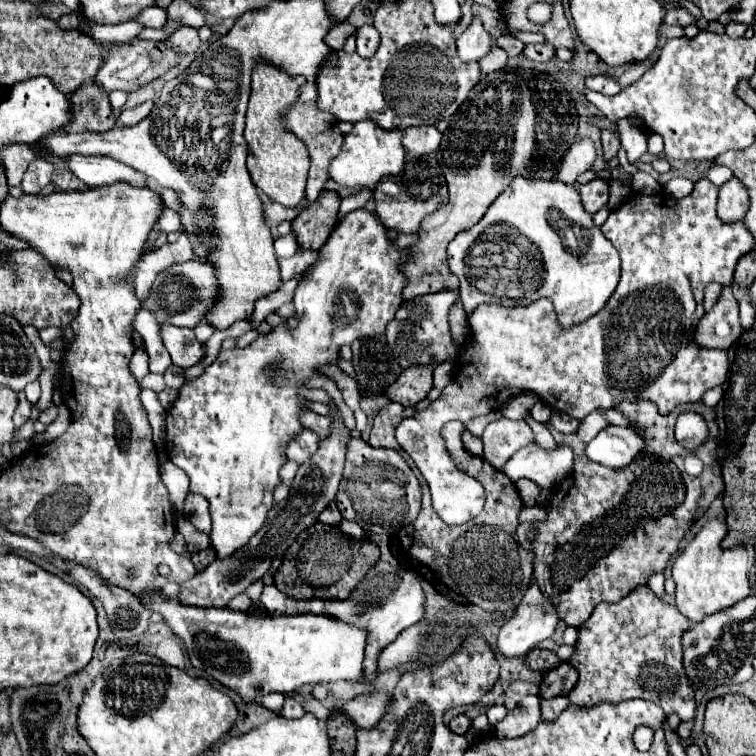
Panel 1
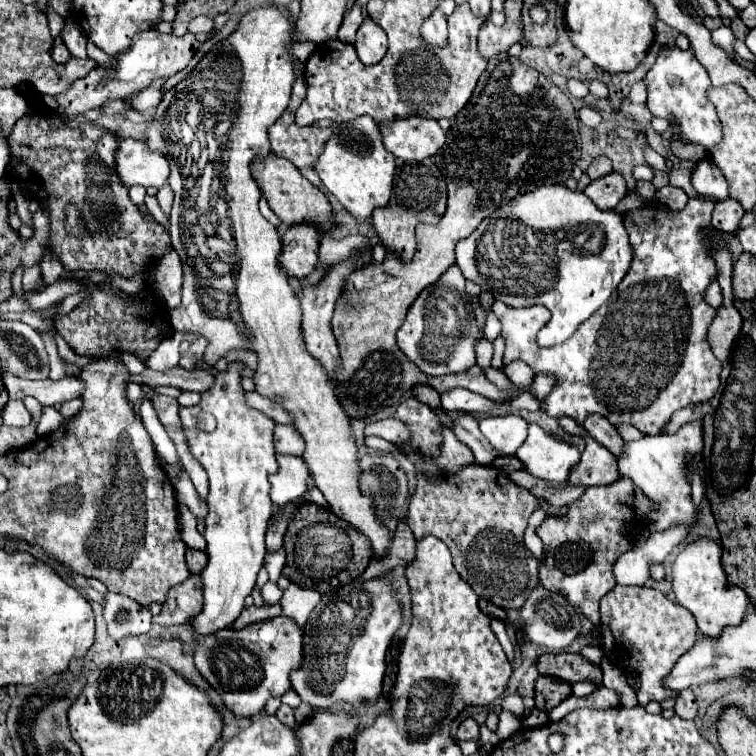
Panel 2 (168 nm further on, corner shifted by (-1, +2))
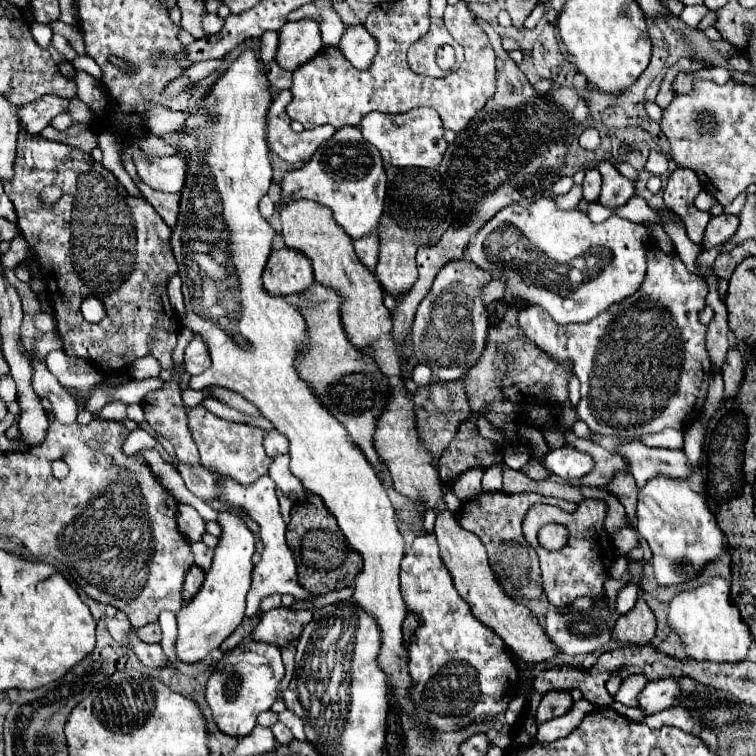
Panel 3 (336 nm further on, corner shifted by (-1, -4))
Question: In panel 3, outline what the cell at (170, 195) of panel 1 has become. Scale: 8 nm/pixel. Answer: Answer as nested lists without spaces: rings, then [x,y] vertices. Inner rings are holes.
[[[137,184],[137,188],[143,192],[145,200],[149,204],[153,204],[153,208],[157,210],[157,214],[169,224],[175,226],[177,222],[177,214],[179,214],[179,194],[165,194],[165,192],[157,192],[153,188],[149,188],[147,184]]]

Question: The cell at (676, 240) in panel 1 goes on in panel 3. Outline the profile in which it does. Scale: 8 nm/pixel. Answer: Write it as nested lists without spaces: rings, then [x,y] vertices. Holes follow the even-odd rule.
[[[653,242],[647,248],[647,276],[641,288],[623,302],[597,314],[591,322],[559,326],[539,306],[521,308],[517,322],[521,332],[531,338],[539,350],[545,350],[549,358],[571,364],[571,372],[581,382],[581,400],[577,406],[579,420],[583,420],[591,432],[633,440],[645,434],[663,432],[665,428],[687,430],[687,426],[699,418],[711,374],[711,362],[705,348],[707,326],[699,322],[699,312],[705,308],[705,296],[705,278],[689,272],[677,252],[663,252],[657,242]]]

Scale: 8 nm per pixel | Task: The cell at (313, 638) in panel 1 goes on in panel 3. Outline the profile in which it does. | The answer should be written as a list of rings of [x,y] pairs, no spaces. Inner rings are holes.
[[[251,640],[229,650],[229,660],[215,662],[205,686],[205,698],[213,710],[217,728],[231,736],[247,736],[255,728],[257,716],[275,704],[283,676],[285,664],[281,660],[281,648],[275,644]]]

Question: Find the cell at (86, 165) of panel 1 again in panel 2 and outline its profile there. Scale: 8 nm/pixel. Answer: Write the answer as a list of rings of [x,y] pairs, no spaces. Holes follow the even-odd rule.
[[[125,138],[119,142],[117,152],[117,174],[125,186],[141,184],[161,188],[167,184],[171,166],[165,154],[147,148],[145,140]]]

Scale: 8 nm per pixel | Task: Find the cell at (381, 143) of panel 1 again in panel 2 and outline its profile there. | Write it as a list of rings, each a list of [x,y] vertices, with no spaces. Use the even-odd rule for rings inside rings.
[[[359,116],[335,128],[333,136],[325,142],[325,148],[319,154],[313,170],[317,172],[329,194],[333,194],[357,222],[365,222],[371,218],[371,212],[375,208],[381,208],[389,202],[395,158],[385,152],[377,124],[369,116]]]

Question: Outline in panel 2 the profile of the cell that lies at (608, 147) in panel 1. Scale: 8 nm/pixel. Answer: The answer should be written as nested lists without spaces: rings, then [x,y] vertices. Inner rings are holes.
[[[595,158],[595,160],[589,164],[589,168],[587,168],[587,176],[589,176],[591,180],[597,180],[597,178],[601,178],[601,176],[607,176],[609,172],[613,172],[609,158]]]

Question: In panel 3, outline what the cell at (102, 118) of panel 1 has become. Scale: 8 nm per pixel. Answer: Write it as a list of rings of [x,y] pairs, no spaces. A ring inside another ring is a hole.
[[[25,128],[19,132],[15,174],[11,180],[3,180],[5,194],[17,210],[17,226],[21,236],[29,242],[35,258],[41,262],[41,276],[51,294],[51,302],[57,318],[57,332],[63,338],[63,352],[73,358],[85,358],[97,362],[103,372],[127,372],[137,358],[147,354],[155,356],[161,368],[173,368],[171,352],[177,344],[179,314],[169,304],[167,282],[177,274],[177,262],[173,258],[169,236],[171,228],[161,222],[155,208],[139,198],[127,194],[125,186],[109,172],[101,162],[95,162],[87,152],[81,152],[69,144],[59,144],[43,138],[41,134],[29,134]],[[47,186],[59,186],[61,198],[49,208],[41,200],[41,192]],[[87,294],[99,296],[107,306],[107,318],[91,324],[83,318],[79,306]]]

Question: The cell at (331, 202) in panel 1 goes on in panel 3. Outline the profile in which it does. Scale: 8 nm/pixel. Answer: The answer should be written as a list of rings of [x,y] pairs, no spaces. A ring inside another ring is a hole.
[[[291,248],[271,252],[267,268],[263,272],[263,286],[269,294],[297,294],[315,282],[313,266],[305,254]]]

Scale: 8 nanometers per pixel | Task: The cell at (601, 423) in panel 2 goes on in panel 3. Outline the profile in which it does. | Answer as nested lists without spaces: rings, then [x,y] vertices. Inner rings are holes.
[[[631,440],[617,444],[615,452],[625,458],[625,464],[629,466],[627,472],[635,478],[637,490],[649,478],[659,474],[673,478],[687,478],[691,474],[691,466],[683,450],[647,448],[639,440]]]

